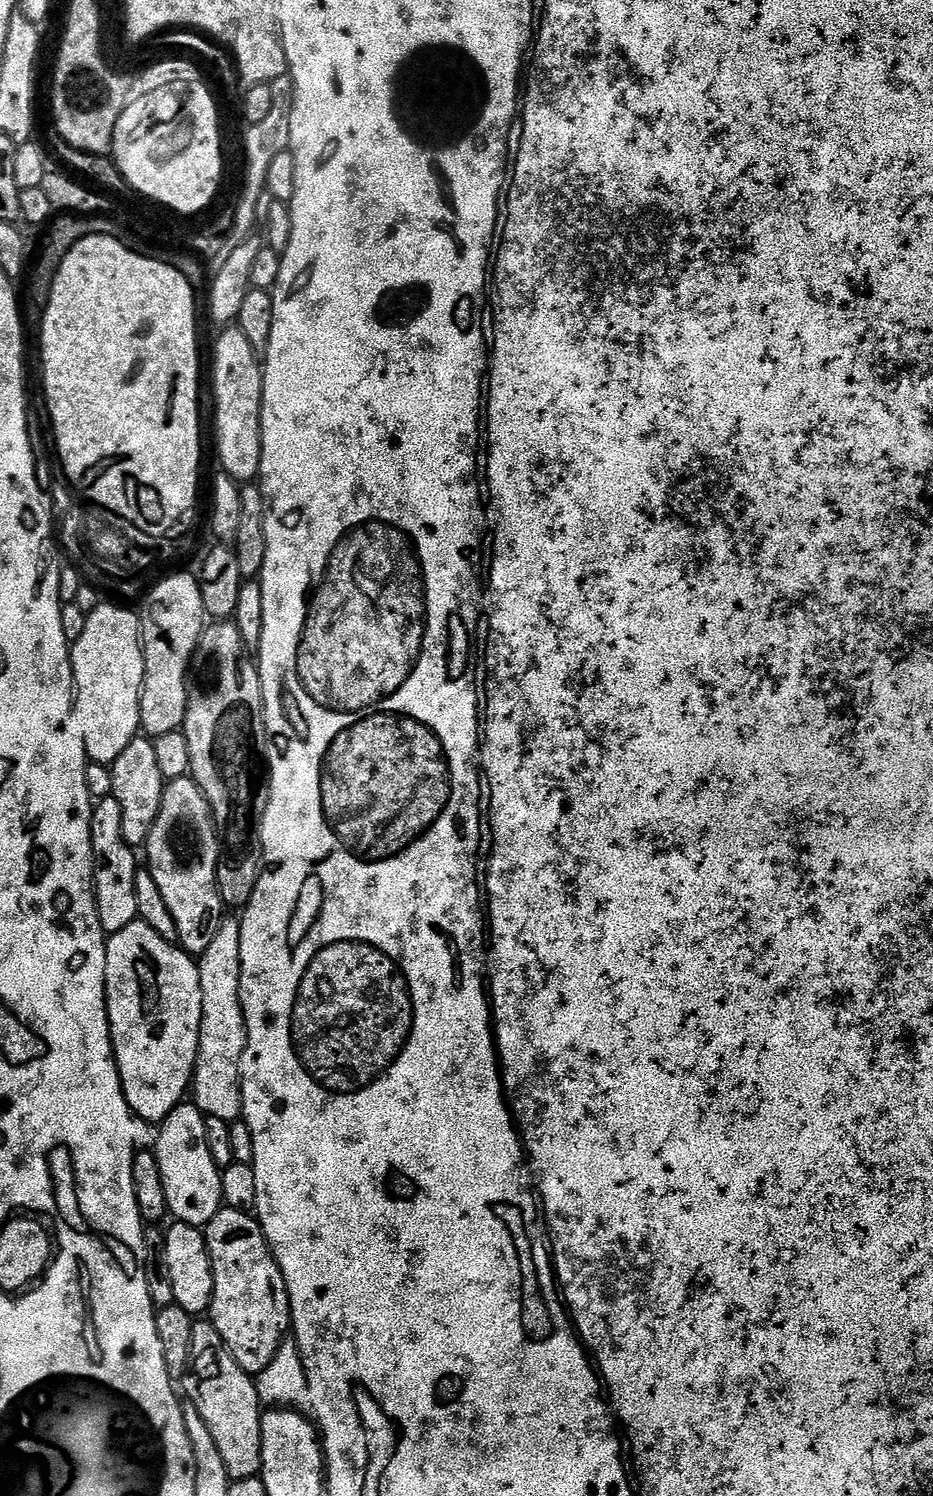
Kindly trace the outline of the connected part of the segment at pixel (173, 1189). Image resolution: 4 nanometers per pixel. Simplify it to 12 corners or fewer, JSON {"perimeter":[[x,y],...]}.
{"perimeter":[[180,1103],[154,1151],[166,1202],[203,1229],[222,1207],[205,1115]]}

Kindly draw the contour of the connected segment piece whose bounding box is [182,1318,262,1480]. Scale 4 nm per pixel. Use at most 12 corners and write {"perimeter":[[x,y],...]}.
{"perimeter":[[211,1319],[193,1323],[183,1395],[233,1480],[259,1477],[262,1405]]}

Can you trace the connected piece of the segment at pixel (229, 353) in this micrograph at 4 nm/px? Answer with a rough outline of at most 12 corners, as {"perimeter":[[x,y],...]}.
{"perimeter":[[235,326],[216,352],[216,452],[259,477],[262,360]]}

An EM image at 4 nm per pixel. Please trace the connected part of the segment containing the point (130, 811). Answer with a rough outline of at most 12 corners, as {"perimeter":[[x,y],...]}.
{"perimeter":[[138,734],[110,765],[122,838],[147,845],[165,778]]}

